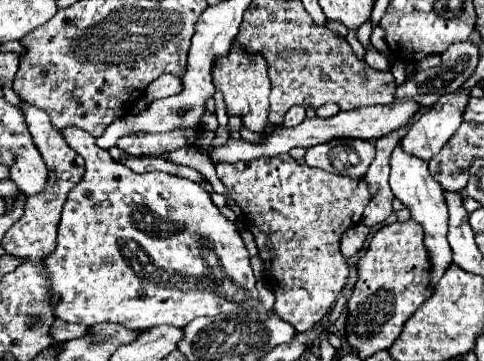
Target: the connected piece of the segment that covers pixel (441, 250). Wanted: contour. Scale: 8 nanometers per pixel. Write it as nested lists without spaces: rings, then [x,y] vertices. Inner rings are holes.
[[[396,145],[396,149],[392,151],[390,167],[392,167],[390,187],[392,187],[394,197],[404,203],[404,207],[410,211],[412,219],[416,223],[420,223],[424,229],[424,245],[426,245],[428,257],[430,257],[430,287],[434,287],[442,279],[446,269],[452,265],[452,249],[446,239],[448,207],[444,203],[444,189],[440,187],[440,183],[436,183],[432,179],[430,171],[428,171],[428,163],[424,163],[422,159],[412,159],[412,155],[404,155],[404,151],[400,151],[400,145]]]

